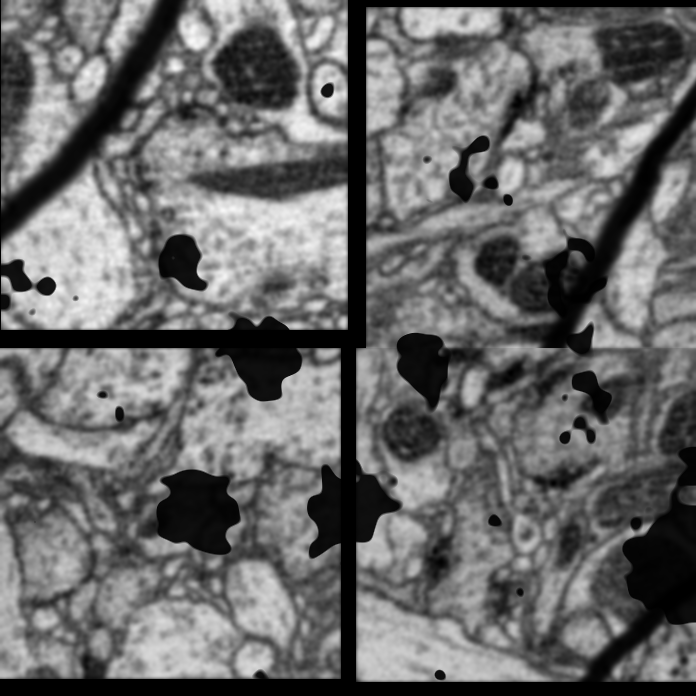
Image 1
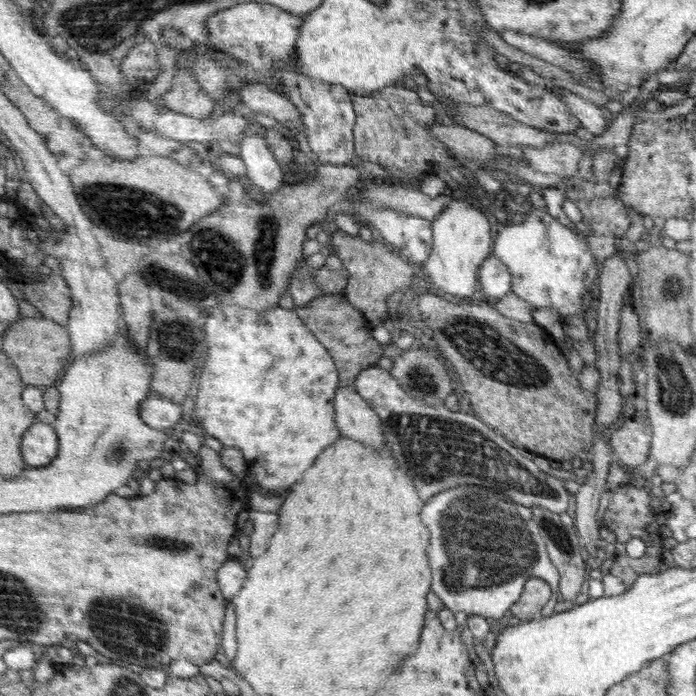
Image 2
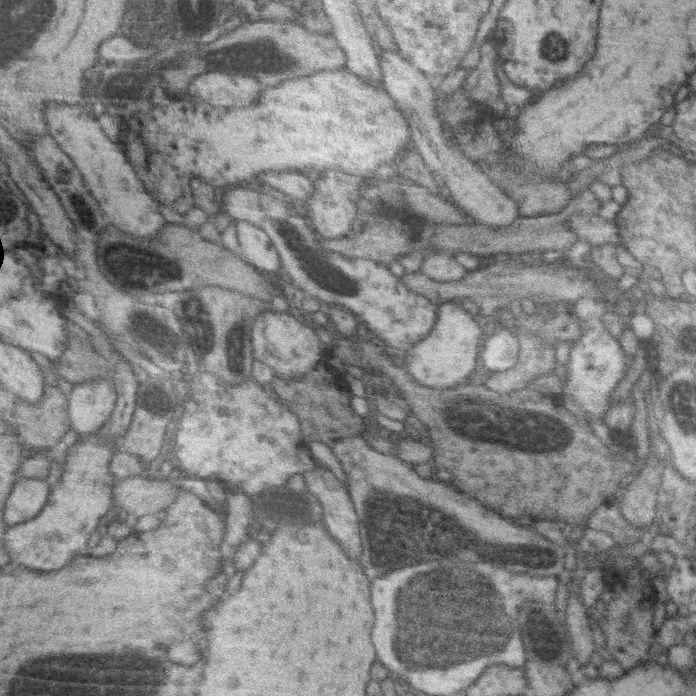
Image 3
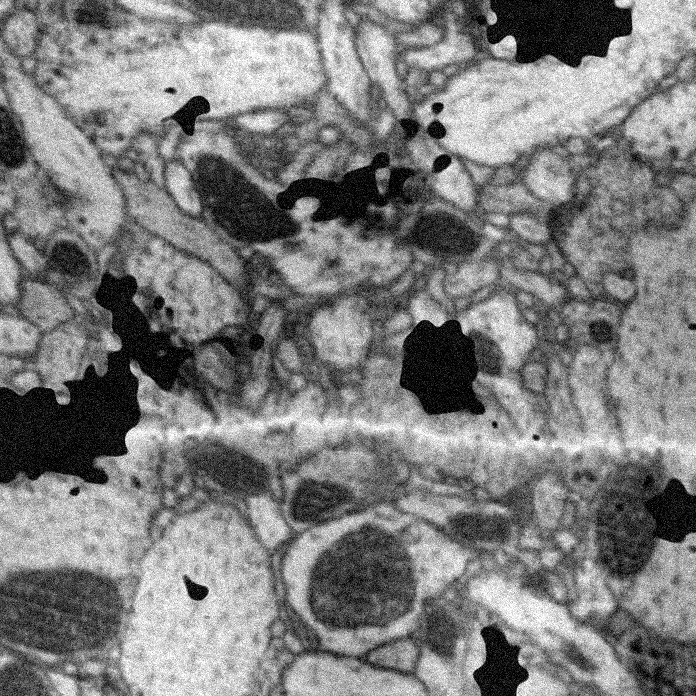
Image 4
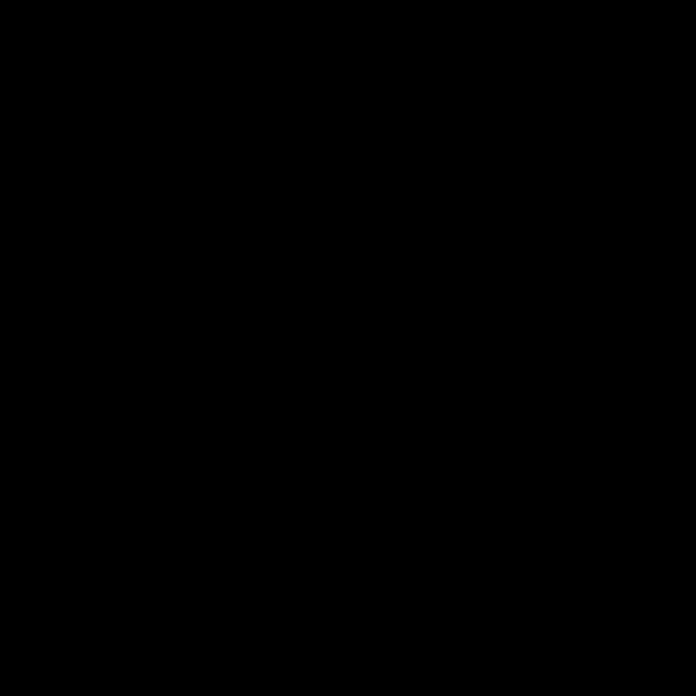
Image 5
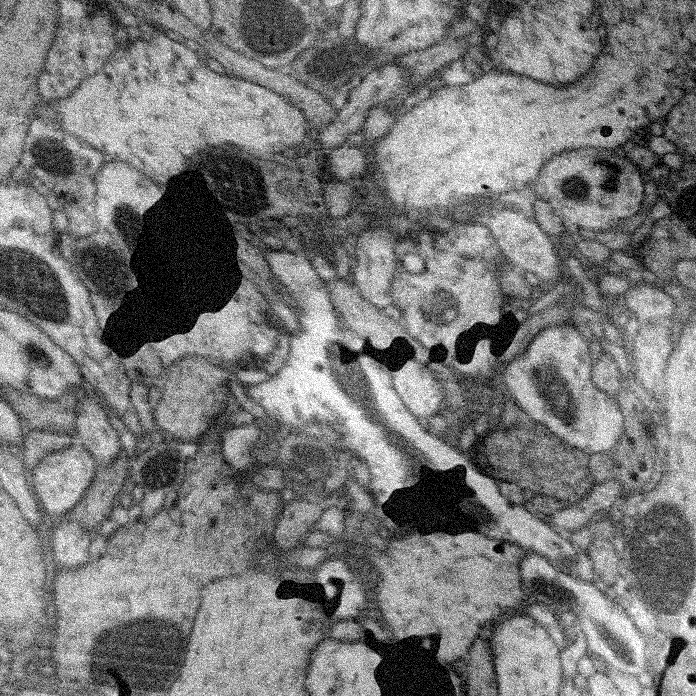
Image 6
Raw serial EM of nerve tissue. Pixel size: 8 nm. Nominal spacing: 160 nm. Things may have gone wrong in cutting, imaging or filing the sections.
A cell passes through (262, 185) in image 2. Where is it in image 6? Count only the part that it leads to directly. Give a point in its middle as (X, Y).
(333, 392)

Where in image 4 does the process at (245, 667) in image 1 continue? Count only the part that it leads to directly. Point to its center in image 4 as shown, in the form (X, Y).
(491, 341)

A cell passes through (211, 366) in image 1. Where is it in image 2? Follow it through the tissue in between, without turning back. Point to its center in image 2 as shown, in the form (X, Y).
(349, 39)

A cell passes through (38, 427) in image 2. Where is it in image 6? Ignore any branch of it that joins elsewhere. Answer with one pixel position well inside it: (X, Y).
(63, 481)

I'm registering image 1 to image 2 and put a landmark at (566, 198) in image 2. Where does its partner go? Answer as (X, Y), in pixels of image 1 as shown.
(151, 583)

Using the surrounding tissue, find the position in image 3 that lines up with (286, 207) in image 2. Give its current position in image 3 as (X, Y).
(273, 273)

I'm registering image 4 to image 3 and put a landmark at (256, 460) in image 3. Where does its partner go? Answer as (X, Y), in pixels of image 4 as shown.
(171, 414)

